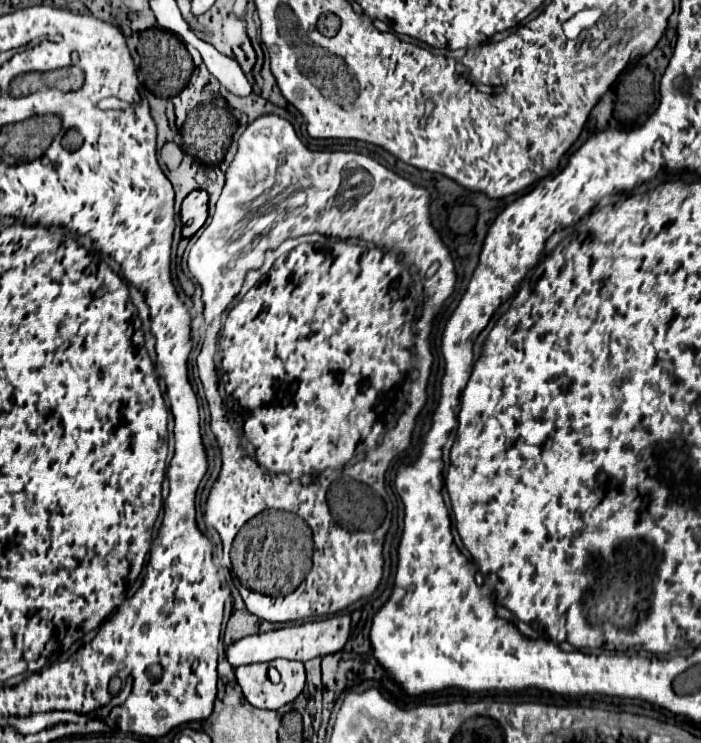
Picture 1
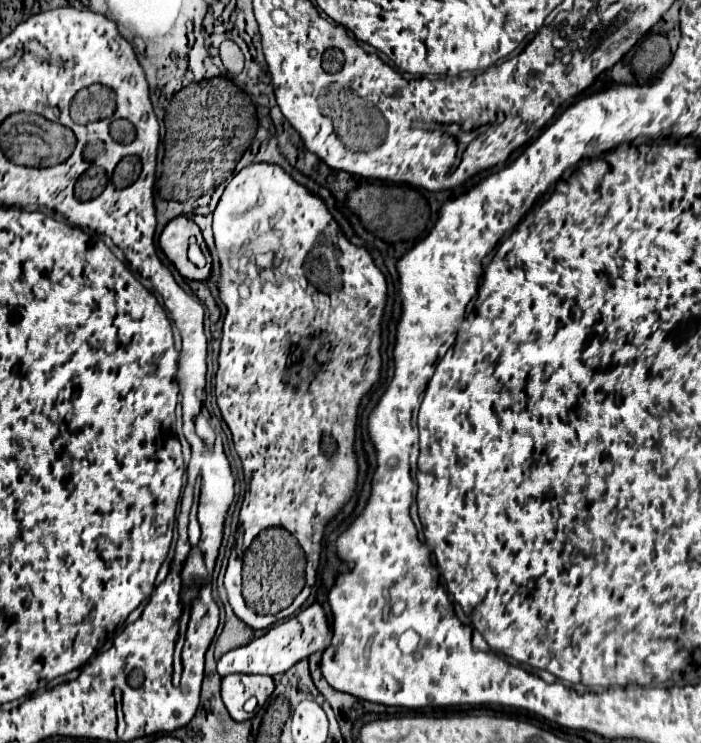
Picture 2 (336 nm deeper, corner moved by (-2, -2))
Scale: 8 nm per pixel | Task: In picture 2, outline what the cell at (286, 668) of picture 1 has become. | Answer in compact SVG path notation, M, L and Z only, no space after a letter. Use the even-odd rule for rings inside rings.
M228 675L222 679L222 699L234 721L248 721L265 706L270 695L274 693L274 679L268 675ZM256 697L258 705L253 713L246 713L244 703Z

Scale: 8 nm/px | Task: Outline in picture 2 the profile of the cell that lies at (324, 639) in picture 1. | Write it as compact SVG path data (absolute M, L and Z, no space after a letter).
M320 603L310 605L308 609L296 613L294 617L286 619L284 623L272 627L266 635L252 639L248 645L228 651L218 661L218 673L222 677L232 673L258 673L258 675L278 675L286 673L290 667L294 667L298 661L308 659L310 655L324 651L328 647L328 641L332 639L332 625L328 623L328 617Z

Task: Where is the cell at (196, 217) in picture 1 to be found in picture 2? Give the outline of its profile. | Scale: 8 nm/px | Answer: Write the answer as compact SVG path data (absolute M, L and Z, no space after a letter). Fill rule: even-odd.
M180 215L180 217L174 217L172 221L166 223L162 235L160 235L160 247L162 251L166 253L166 257L176 265L176 269L180 271L182 277L186 279L196 279L196 281L202 281L206 279L210 273L210 253L206 249L206 243L202 239L202 233L198 229L198 225L194 221L190 221L188 217ZM196 239L204 259L206 259L206 265L204 267L196 267L190 259L188 259L188 249L190 249L190 241Z

